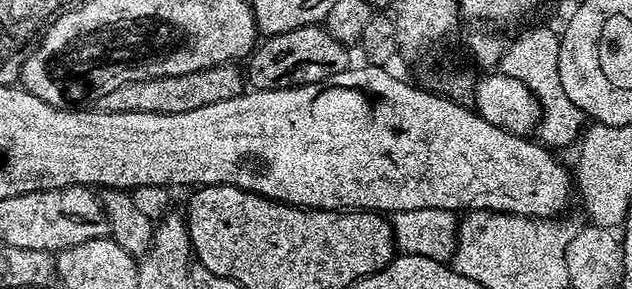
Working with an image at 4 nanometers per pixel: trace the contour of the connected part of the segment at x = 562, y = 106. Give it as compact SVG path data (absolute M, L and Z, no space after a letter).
M536 26L512 43L509 41L500 55L498 70L514 80L522 80L522 84L526 84L526 88L530 88L530 92L540 101L542 121L538 127L538 136L543 145L549 148L568 146L581 137L586 116L576 107L574 100L566 96L566 88L562 88L560 34L557 31L552 31L548 26Z

